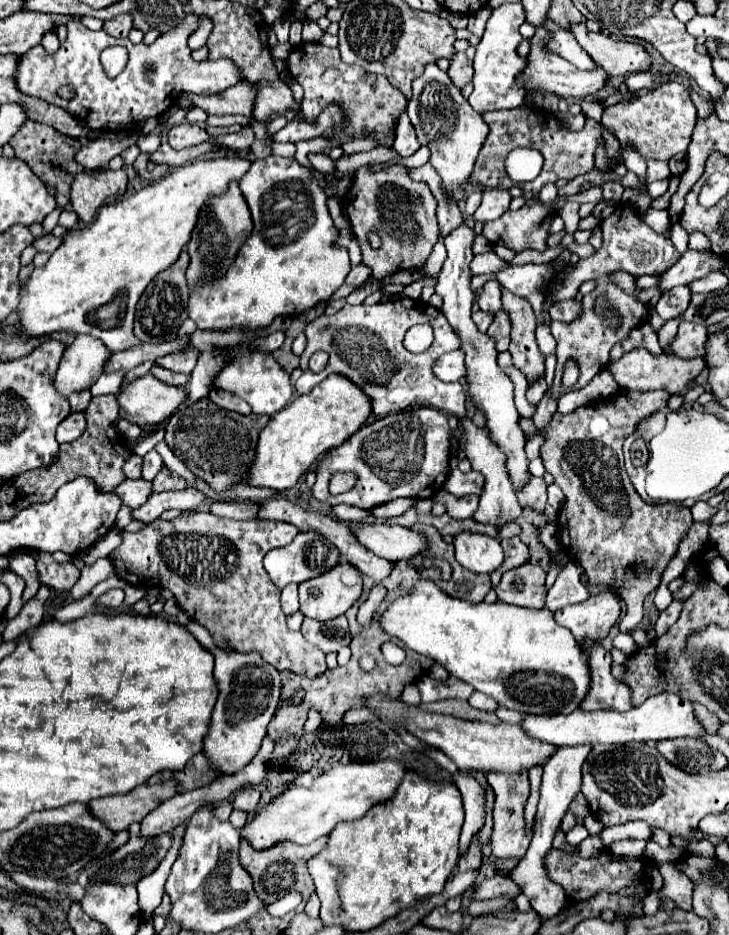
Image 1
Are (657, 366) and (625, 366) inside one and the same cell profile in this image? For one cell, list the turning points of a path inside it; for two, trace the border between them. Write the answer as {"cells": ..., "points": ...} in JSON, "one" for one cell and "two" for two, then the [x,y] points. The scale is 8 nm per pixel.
{"cells":"one","points":[[642,362]]}

